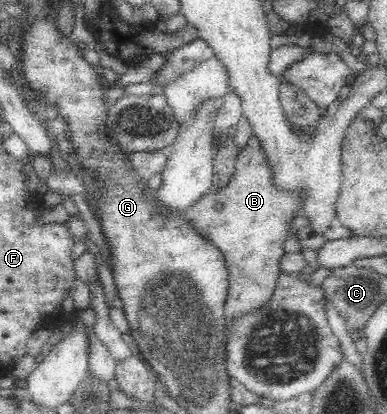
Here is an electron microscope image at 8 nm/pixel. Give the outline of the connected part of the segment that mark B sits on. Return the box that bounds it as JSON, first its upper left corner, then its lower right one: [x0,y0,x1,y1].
[183,137,302,343]

